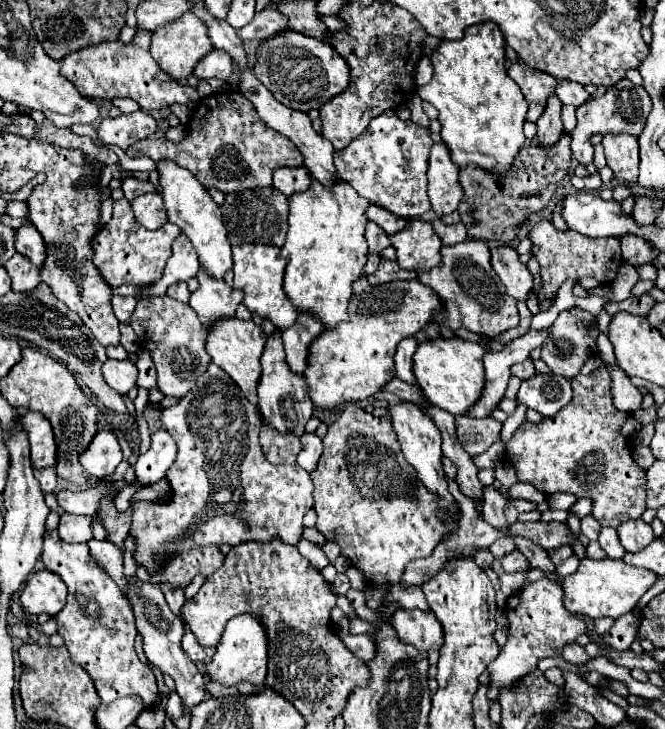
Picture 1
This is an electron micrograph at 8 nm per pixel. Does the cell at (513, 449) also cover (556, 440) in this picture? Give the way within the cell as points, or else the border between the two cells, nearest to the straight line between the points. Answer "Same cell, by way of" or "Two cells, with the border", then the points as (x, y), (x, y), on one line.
Same cell, by way of (520, 439), (542, 444)

